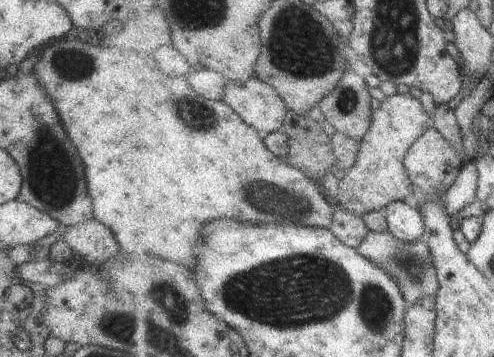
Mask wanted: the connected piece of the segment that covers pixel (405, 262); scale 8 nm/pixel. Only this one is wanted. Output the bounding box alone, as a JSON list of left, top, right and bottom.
[357,230,440,309]

